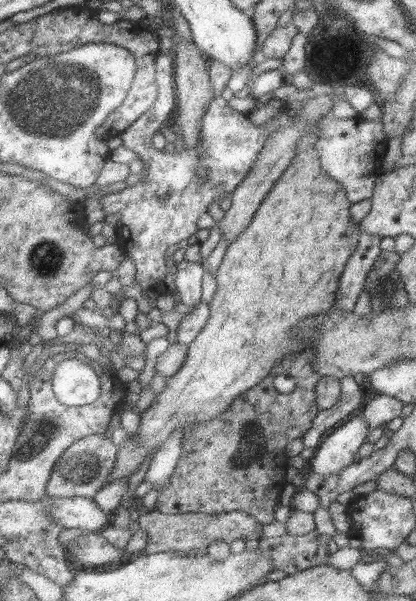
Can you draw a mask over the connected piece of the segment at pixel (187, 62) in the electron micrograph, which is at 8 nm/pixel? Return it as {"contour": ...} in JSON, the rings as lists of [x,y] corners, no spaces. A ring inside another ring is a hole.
{"contour":[[[172,30],[170,31],[170,38],[174,42],[175,55],[175,76],[178,99],[178,115],[175,116],[174,128],[180,130],[184,140],[185,148],[196,148],[202,144],[202,122],[204,121],[205,113],[208,111],[208,106],[211,101],[217,98],[213,92],[213,84],[211,84],[210,76],[210,58],[197,47],[195,40],[192,37],[189,42],[182,41],[179,34]]]}

